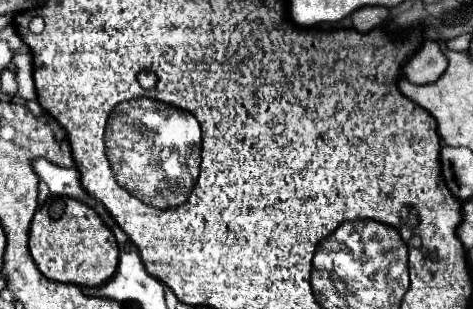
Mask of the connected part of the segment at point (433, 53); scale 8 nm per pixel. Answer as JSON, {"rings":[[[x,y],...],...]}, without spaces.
{"rings":[[[426,39],[420,51],[416,51],[416,55],[404,63],[402,75],[414,85],[426,85],[436,81],[444,73],[446,65],[448,63],[440,51],[440,45],[432,39]]]}

